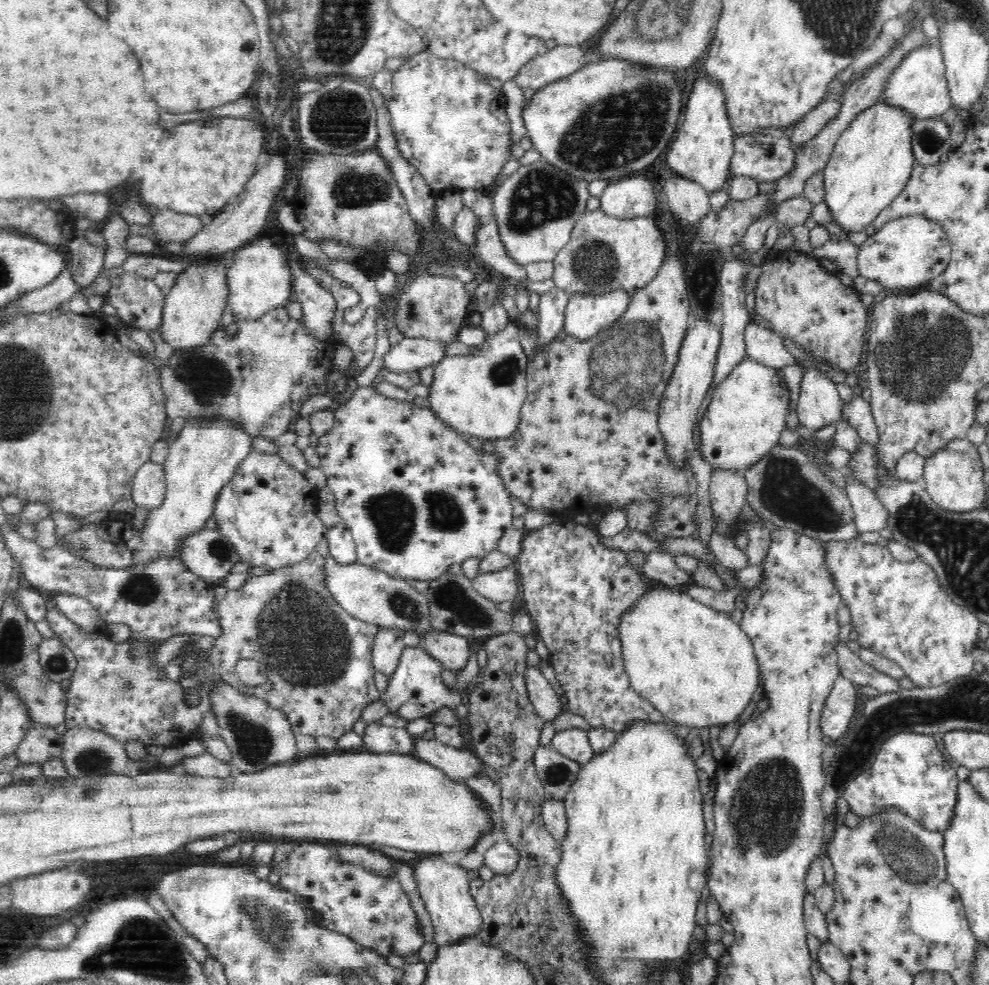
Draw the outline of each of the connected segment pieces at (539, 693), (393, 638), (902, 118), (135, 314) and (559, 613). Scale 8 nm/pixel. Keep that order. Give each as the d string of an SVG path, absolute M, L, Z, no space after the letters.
M527 665L524 677L527 682L528 698L532 701L536 713L546 722L553 721L562 713L560 696L538 668Z
M379 628L371 650L371 663L375 672L382 672L384 676L392 676L402 651L406 648L402 634L391 628Z
M878 100L860 111L840 133L823 170L824 200L845 233L865 228L906 186L916 164L912 150L912 122L916 118L900 106Z
M106 265L108 270L102 271L96 278L94 284L96 294L105 298L104 304L116 309L118 318L127 326L138 328L142 332L158 332L160 322L163 322L163 309L165 306L165 294L152 279L144 280L143 277L124 273L120 265Z
M582 513L577 514L574 520L561 518L525 534L518 555L518 574L526 612L548 648L549 662L574 715L587 720L591 728L604 728L616 734L624 733L632 722L664 725L668 720L632 688L625 671L620 642L620 618L636 605L650 585L628 564L623 550L604 547L596 530L589 514Z

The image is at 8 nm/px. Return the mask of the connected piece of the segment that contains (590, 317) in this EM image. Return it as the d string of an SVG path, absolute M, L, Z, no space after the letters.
M621 289L610 294L572 294L564 314L564 332L585 344L618 322L630 301Z

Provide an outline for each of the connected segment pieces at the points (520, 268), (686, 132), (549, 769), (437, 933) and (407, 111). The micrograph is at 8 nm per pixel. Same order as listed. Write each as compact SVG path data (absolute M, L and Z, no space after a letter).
M496 221L481 224L476 230L475 244L478 255L483 262L498 276L504 276L520 287L526 288L529 280L525 266L515 262L508 252L504 249Z
M700 76L689 93L682 126L675 132L676 136L669 144L670 150L666 152L666 166L681 178L700 185L708 194L726 189L734 155L733 130L723 106L723 98L721 86Z
M540 746L536 750L533 765L548 797L559 801L566 798L581 768L551 746Z
M440 855L414 863L413 869L418 890L433 924L433 942L437 947L449 946L479 934L483 920L470 893L468 870L458 864L448 864Z
M428 50L412 55L412 58L410 58L406 64L402 64L402 66L398 68L398 72L392 74L392 82L393 93L390 99L387 100L387 103L388 113L390 113L390 119L392 119L392 127L394 127L394 137L396 137L396 143L398 143L398 149L400 149L400 153L402 153L402 157L416 167L416 170L422 175L422 178L428 183L428 186L430 186L434 192L439 190L453 190L454 192L461 192L463 190L484 191L485 188L489 187L500 173L500 170L504 168L504 164L514 155L511 150L511 124L509 123L509 118L505 111L505 100L499 89L499 85L482 73L472 70L469 66L457 60L438 58Z

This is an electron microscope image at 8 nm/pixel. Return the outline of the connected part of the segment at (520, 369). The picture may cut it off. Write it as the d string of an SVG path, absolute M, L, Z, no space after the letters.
M514 321L508 323L505 328L502 328L500 332L488 333L486 339L480 346L478 353L473 355L446 355L438 364L434 365L434 382L432 382L432 388L430 388L430 394L428 394L428 400L430 400L430 410L448 429L453 429L459 436L476 436L480 440L504 440L508 436L512 436L518 429L521 418L521 408L526 400L527 395L527 383L526 383L526 372L527 372L527 356L524 354L522 345L520 344L520 337L522 336L523 330L516 325Z

